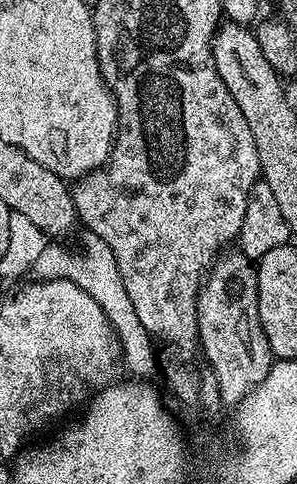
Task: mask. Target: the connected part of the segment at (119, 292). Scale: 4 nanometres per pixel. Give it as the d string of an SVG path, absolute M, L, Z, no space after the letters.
M85 233L81 239L81 251L68 251L67 248L60 247L57 243L60 242L50 242L43 249L43 253L39 253L39 259L35 261L31 270L32 274L38 280L66 279L79 285L91 297L95 297L99 309L103 309L103 313L117 330L124 366L128 370L130 367L137 374L134 376L148 376L145 374L152 369L153 363L155 367L155 343L135 314L135 305L131 305L131 297L127 297L127 289L123 289L123 277L119 277L115 253L111 253L107 241L103 241L92 233Z

